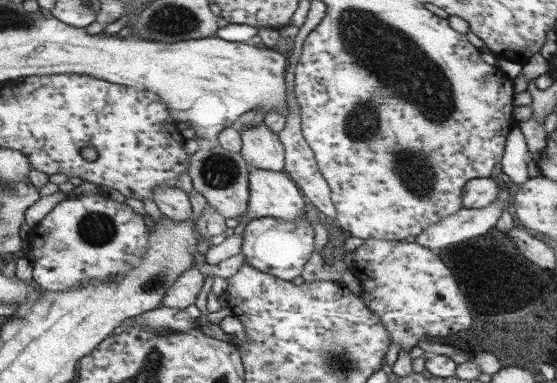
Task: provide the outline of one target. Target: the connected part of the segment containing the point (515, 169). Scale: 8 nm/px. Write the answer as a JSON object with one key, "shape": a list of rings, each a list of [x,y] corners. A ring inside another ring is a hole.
{"shape":[[[516,126],[507,136],[505,155],[501,159],[501,171],[510,177],[513,188],[523,185],[530,178],[528,165],[533,157],[525,136]]]}

